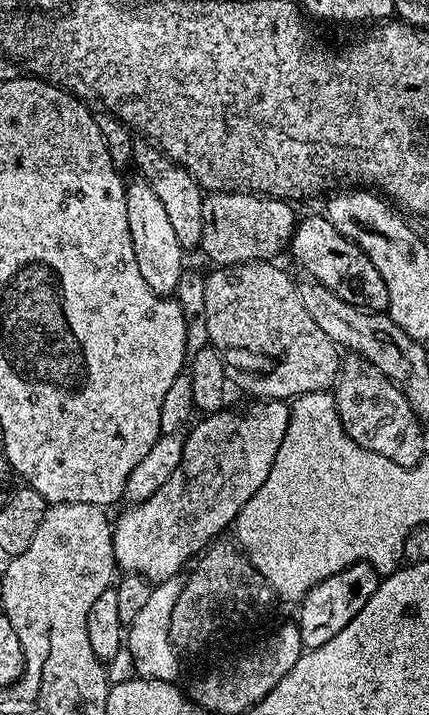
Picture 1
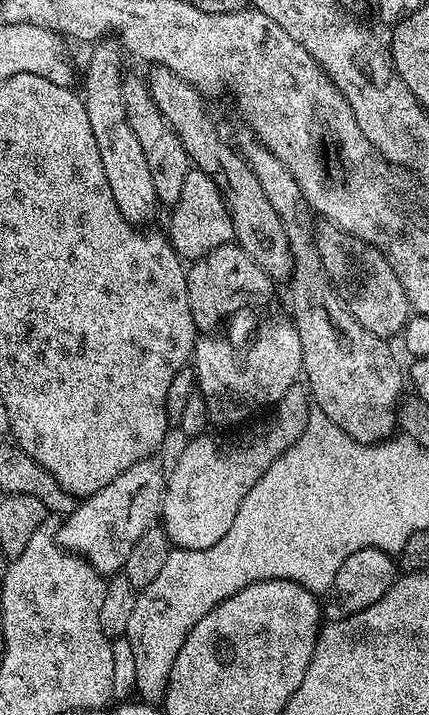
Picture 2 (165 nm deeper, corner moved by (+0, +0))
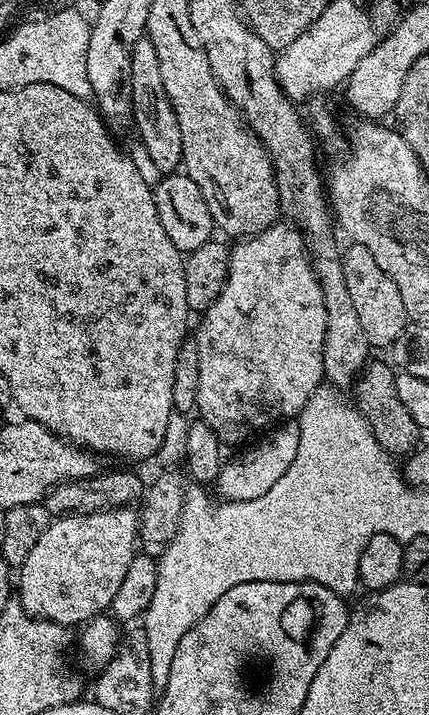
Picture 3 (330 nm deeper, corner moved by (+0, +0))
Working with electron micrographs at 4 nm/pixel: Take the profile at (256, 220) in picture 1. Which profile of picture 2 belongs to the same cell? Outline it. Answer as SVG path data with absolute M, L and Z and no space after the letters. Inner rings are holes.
M188 171L186 183L182 185L182 194L178 194L178 202L171 205L170 212L172 217L168 220L166 235L185 262L198 260L218 246L233 243L232 215L228 212L228 204L214 178L210 178L205 172Z

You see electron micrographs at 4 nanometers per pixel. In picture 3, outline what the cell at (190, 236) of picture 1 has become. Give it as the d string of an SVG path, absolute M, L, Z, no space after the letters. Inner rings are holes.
M147 38L132 47L130 54L130 90L132 91L132 124L138 135L138 143L146 146L154 166L162 174L171 174L182 164L182 130L178 130L178 118L166 98L162 86L162 74L159 73L158 54L154 51L154 42Z

